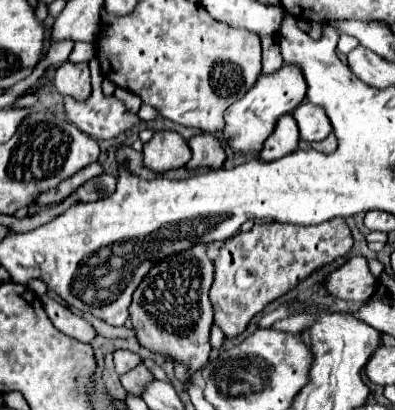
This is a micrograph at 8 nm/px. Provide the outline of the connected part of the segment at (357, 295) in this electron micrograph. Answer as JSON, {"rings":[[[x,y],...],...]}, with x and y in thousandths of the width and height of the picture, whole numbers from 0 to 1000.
{"rings":[[[896,624],[825,673],[820,698],[846,724],[899,739],[937,732],[954,712],[957,678],[937,668],[922,624]]]}

